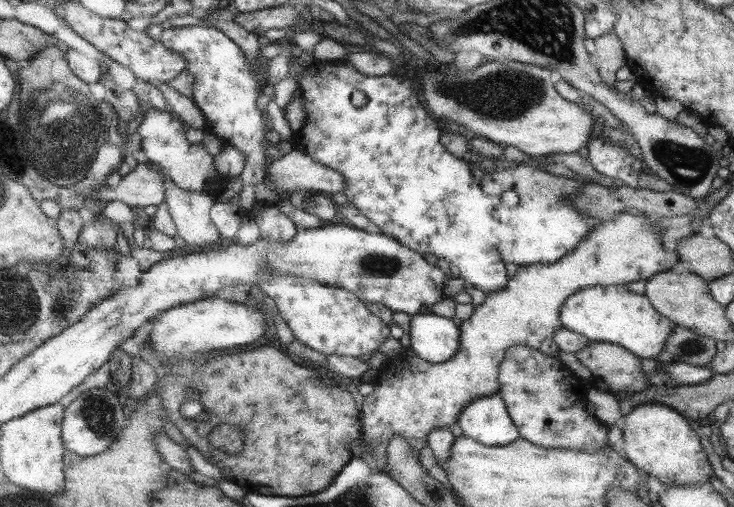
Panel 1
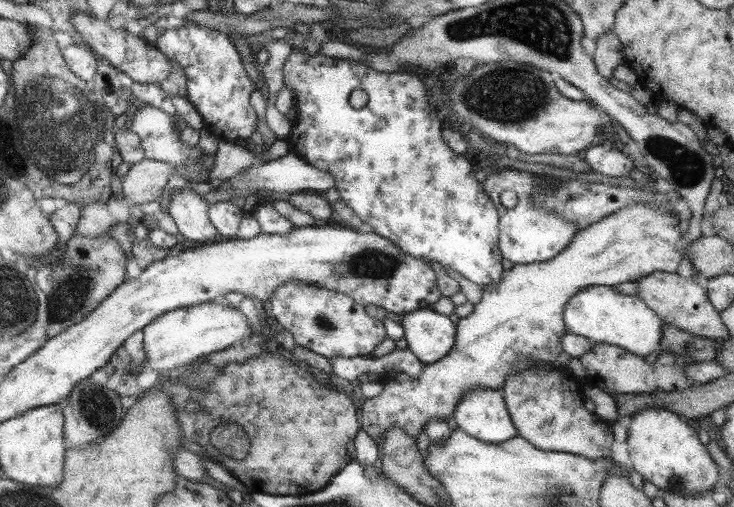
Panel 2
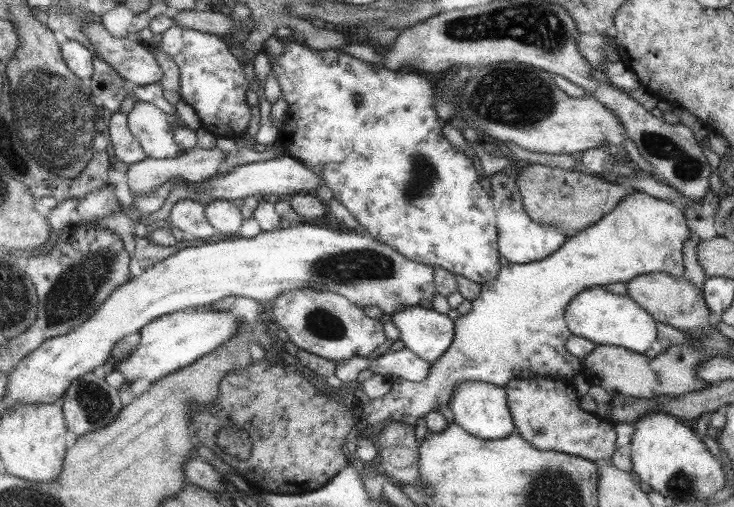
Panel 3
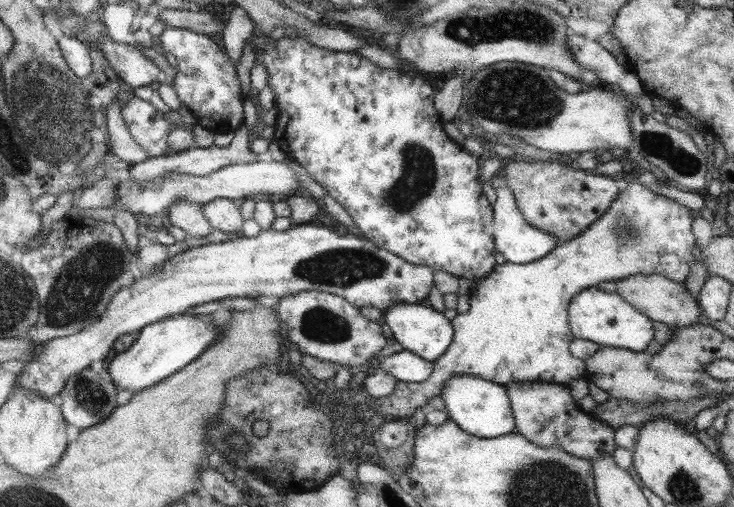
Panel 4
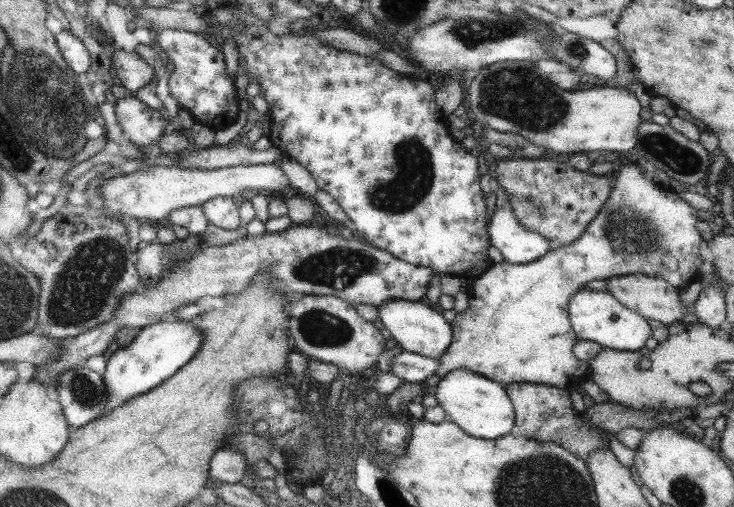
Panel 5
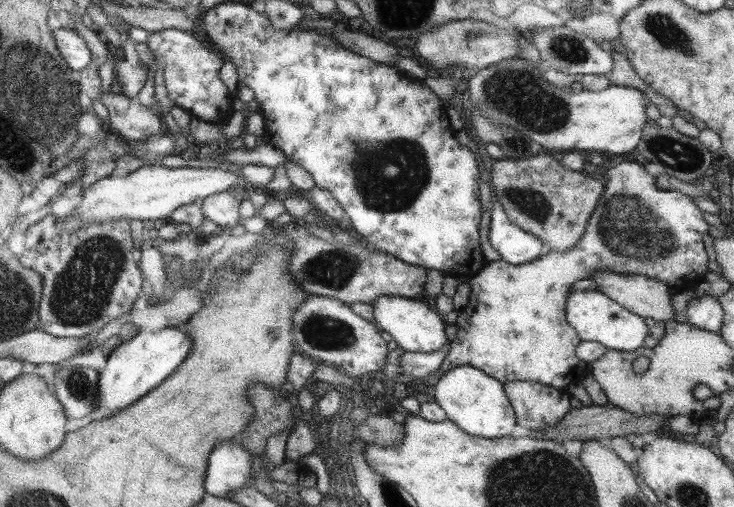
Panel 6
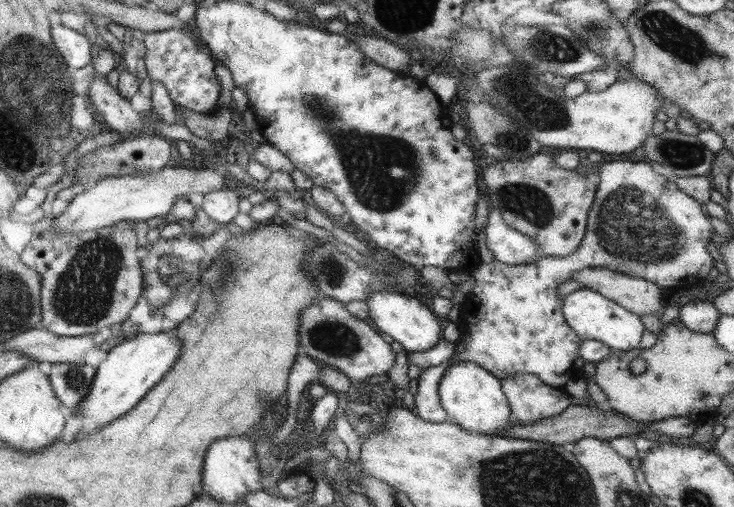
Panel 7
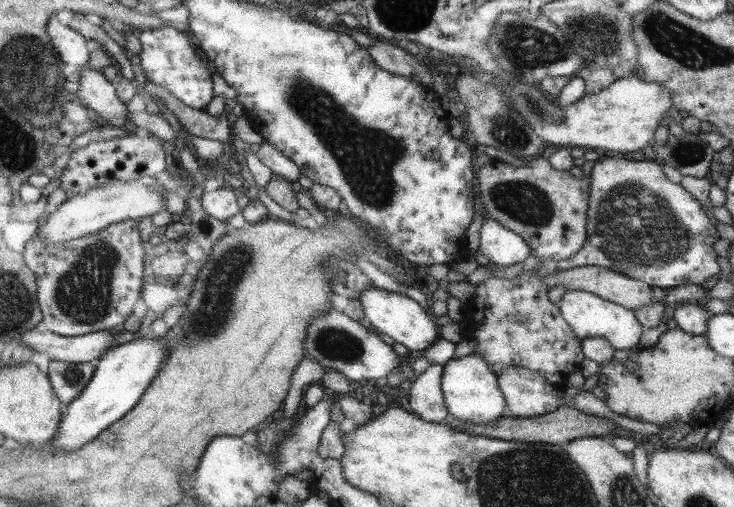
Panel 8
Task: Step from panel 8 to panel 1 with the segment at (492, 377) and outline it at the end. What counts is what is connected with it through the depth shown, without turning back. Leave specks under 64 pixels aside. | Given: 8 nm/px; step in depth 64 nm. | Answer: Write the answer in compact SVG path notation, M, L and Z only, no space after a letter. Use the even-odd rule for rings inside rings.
M498 392L470 400L470 403L462 408L461 414L457 416L456 420L463 435L475 439L485 446L503 446L518 437L518 428L510 419L502 395Z

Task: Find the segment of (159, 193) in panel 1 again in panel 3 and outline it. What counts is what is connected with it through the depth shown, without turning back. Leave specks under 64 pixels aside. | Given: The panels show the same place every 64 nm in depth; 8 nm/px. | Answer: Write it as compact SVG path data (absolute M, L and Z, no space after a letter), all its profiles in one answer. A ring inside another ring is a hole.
M197 148L186 150L185 154L177 156L177 158L145 158L140 162L129 165L125 174L127 174L127 183L125 188L122 188L126 192L131 192L133 195L146 195L155 188L159 188L161 184L165 184L170 179L182 178L187 183L197 183L205 181L214 174L217 174L219 166L223 163L223 160L227 159L227 152L219 150L219 148L209 148L205 150L203 148Z

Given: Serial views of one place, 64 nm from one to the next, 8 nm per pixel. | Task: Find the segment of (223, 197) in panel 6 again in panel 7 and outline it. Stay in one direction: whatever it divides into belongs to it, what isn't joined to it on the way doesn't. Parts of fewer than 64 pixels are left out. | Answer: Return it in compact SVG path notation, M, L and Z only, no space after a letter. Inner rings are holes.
M227 186L205 193L201 210L219 226L227 226L233 223L233 218L238 213L238 202L235 191Z

